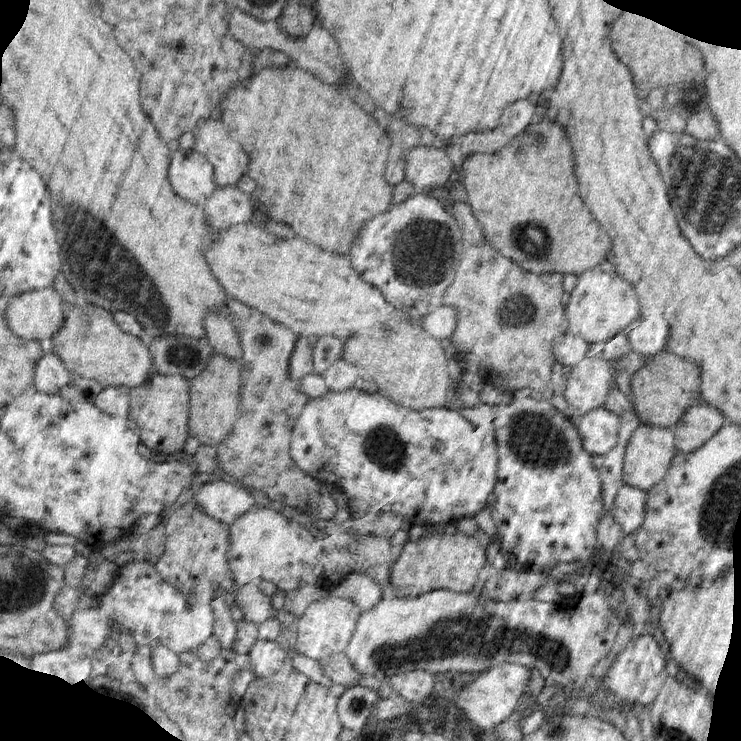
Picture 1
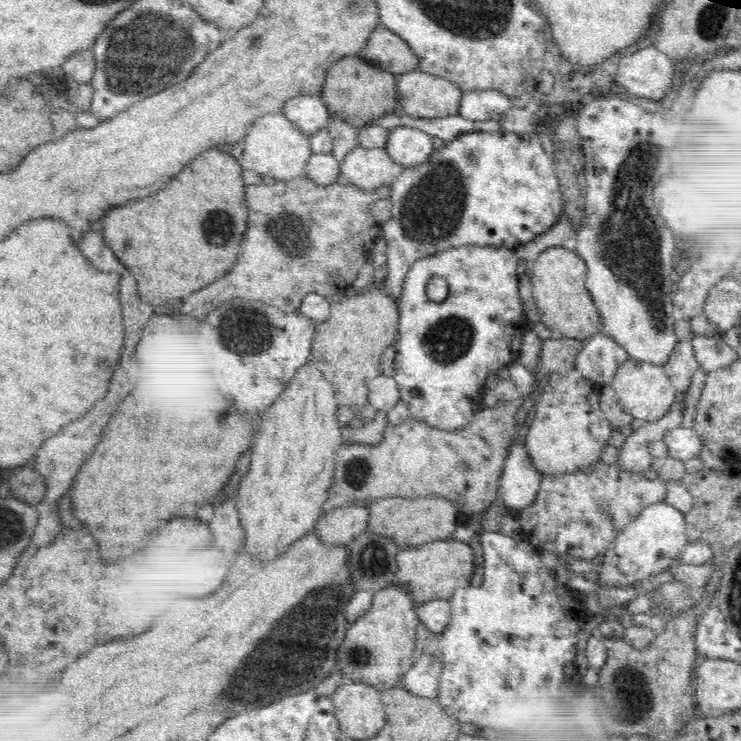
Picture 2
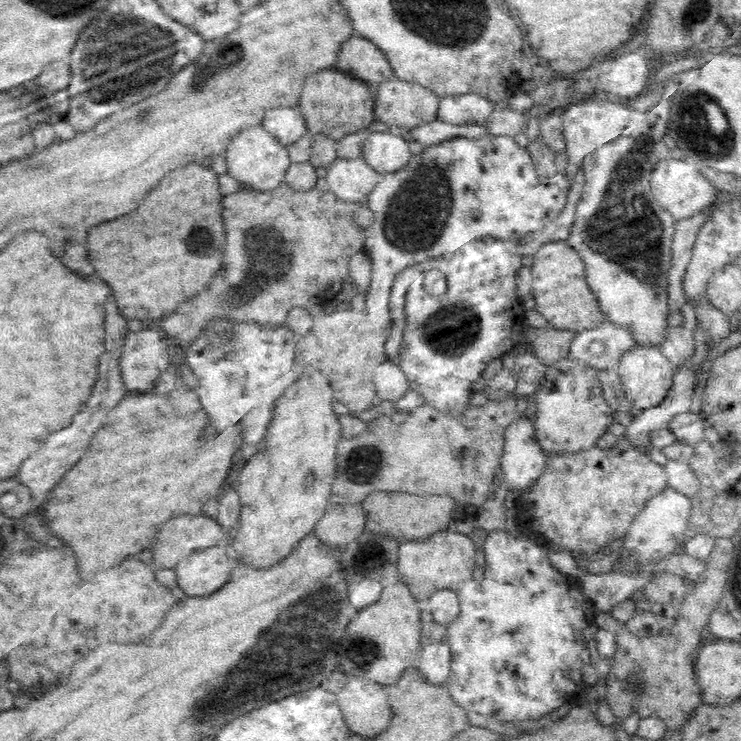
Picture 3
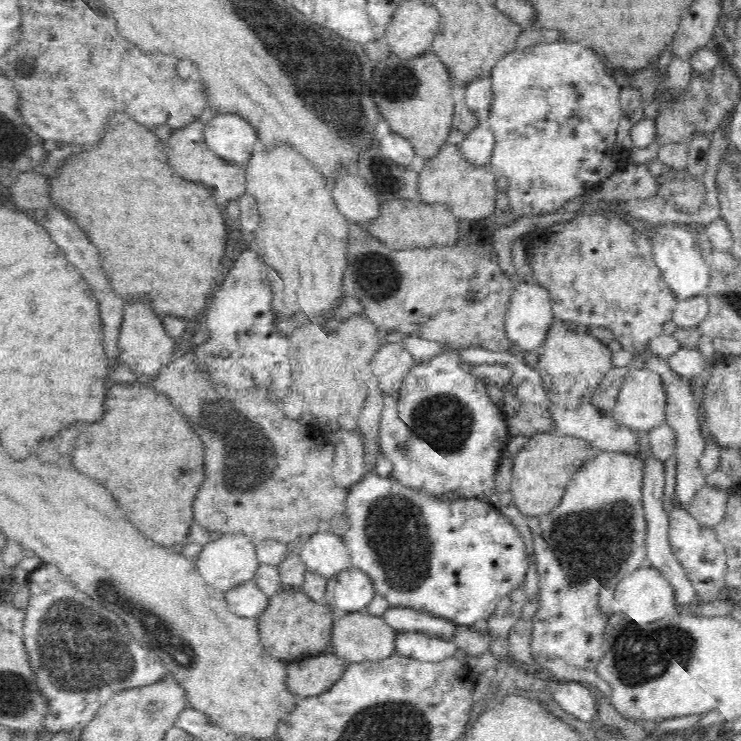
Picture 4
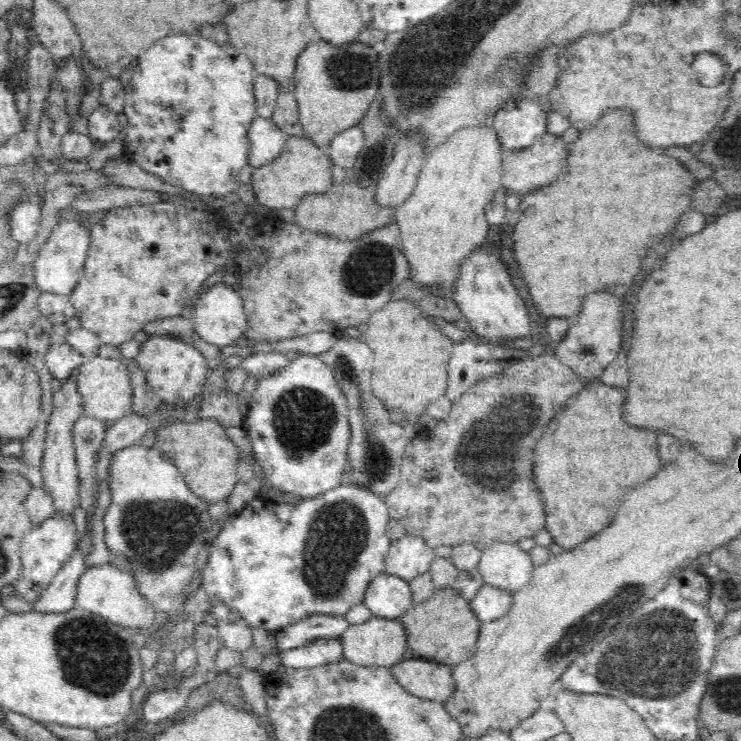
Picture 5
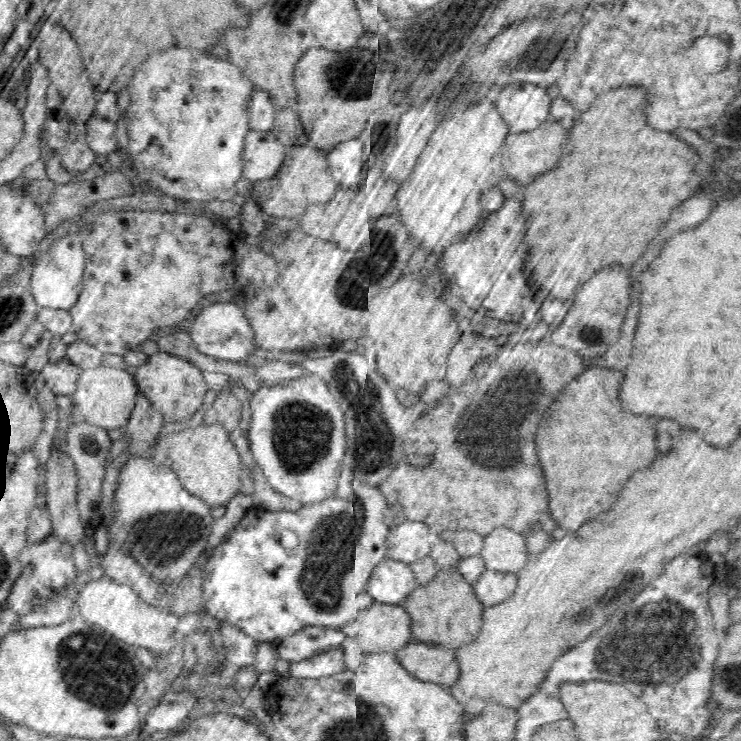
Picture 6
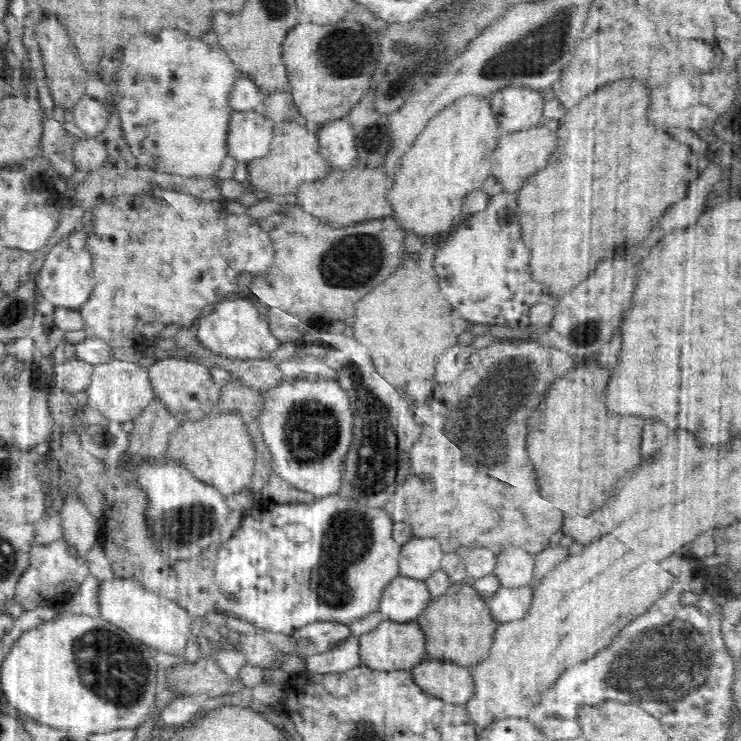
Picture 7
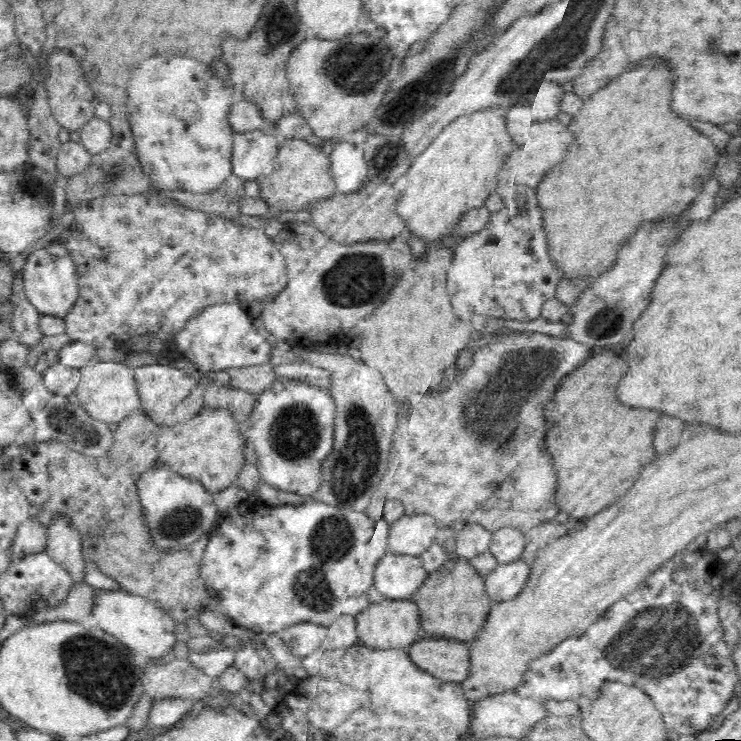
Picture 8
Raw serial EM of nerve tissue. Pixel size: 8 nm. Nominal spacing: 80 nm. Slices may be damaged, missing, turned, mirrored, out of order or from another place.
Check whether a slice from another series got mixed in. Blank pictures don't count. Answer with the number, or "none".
none

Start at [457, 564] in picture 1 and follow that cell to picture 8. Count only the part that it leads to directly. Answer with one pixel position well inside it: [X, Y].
[209, 448]

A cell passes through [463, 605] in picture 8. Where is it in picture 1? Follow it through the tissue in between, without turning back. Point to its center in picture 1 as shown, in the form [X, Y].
[669, 383]

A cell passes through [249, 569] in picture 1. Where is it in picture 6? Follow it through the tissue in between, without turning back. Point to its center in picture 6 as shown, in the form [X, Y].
[177, 387]

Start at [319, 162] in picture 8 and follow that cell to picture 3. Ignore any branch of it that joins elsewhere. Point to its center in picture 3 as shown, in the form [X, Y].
[444, 560]

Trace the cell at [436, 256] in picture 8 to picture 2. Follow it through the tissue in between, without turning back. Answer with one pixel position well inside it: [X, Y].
[346, 348]

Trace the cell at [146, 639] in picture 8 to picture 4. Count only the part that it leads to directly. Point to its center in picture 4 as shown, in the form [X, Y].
[642, 597]

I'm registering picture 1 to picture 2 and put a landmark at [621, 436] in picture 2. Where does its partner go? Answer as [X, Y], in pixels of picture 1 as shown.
[283, 599]

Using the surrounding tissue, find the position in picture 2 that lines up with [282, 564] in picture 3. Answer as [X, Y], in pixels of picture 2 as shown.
[277, 572]

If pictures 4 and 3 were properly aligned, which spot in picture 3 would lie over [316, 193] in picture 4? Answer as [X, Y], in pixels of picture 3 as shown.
[293, 536]

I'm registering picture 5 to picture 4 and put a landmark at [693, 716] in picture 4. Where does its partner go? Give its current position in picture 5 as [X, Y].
[41, 723]

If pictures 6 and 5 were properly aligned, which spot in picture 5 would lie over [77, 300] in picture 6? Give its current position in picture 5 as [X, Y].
[77, 288]

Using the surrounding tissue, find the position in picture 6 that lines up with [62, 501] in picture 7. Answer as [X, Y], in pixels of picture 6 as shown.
[51, 505]

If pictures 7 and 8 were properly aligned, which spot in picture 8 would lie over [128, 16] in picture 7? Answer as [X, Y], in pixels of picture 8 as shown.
[135, 36]

